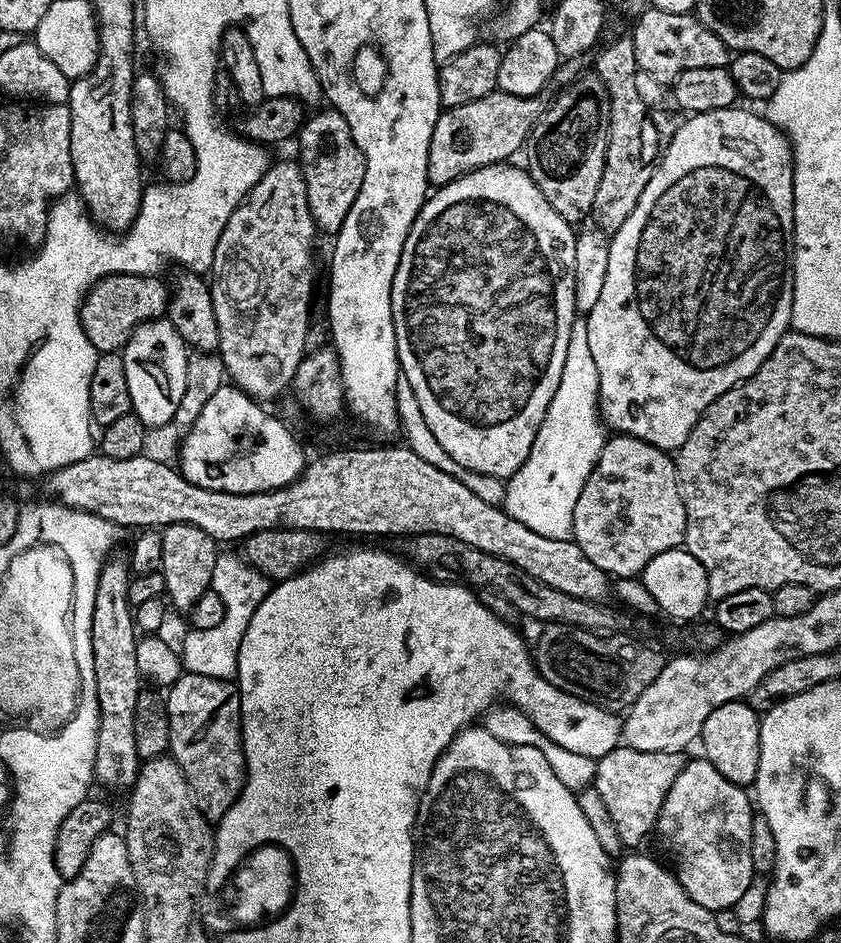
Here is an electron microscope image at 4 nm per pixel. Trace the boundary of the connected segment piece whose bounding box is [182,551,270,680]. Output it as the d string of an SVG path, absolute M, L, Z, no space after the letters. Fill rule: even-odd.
M221 551L214 562L210 591L222 598L226 614L222 614L222 622L211 630L189 631L189 636L184 640L184 652L182 648L182 668L184 672L202 674L206 678L232 680L238 670L238 650L242 646L244 631L246 626L250 626L250 618L254 618L254 610L258 610L258 606L268 597L270 581L243 555L235 556L232 552Z

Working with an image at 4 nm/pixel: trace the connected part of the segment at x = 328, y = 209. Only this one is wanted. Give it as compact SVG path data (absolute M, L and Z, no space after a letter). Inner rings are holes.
M335 110L327 111L305 119L298 133L298 163L306 182L306 202L312 220L321 233L335 234L342 230L342 222L346 222L346 214L350 214L354 198L358 198L364 177L364 155L350 134L346 118Z

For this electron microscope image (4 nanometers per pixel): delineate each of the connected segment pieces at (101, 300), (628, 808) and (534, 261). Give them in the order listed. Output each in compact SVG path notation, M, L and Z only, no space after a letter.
M114 274L103 276L80 303L80 325L86 330L86 338L96 347L97 353L120 352L139 324L147 320L159 320L167 313L170 288L160 281L159 275L135 276Z
M627 746L610 750L596 761L594 787L602 794L610 818L614 818L625 849L639 849L640 843L653 835L662 802L666 802L666 794L670 794L670 786L682 774L685 763L684 752L639 752Z
M508 162L486 164L483 168L476 168L465 176L459 176L457 180L439 185L425 199L410 226L410 234L406 234L398 270L392 283L392 321L396 335L396 353L400 359L403 379L406 384L408 380L413 394L416 395L414 404L423 427L432 431L439 451L450 454L450 458L454 458L454 462L458 462L458 466L462 466L465 472L477 472L497 478L512 476L520 469L522 462L526 462L534 446L539 424L546 418L550 398L554 398L554 390L558 390L558 378L562 378L562 366L566 366L566 354L570 346L570 330L578 324L574 270L577 233L573 225L560 217L554 206L550 206L550 202L546 202L542 190L538 190L527 171L523 167L511 168L510 165Z

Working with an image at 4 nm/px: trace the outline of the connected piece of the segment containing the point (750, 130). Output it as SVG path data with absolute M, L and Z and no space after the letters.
M733 106L731 108L723 108L722 110L710 110L709 112L697 112L689 115L685 124L681 123L676 129L676 133L667 141L666 147L663 149L662 155L655 165L650 182L646 182L646 190L642 190L642 198L638 198L638 206L634 206L634 210L630 210L630 218L626 218L622 222L620 229L611 233L610 243L608 245L608 265L606 266L606 283L602 285L602 294L598 298L598 302L594 302L594 310L590 310L586 314L586 327L588 337L590 338L590 354L594 354L594 366L598 366L598 386L600 387L600 415L603 423L607 425L613 433L633 436L639 440L644 440L648 444L652 444L655 448L665 450L675 450L682 446L682 442L686 442L686 438L690 434L690 430L694 430L694 426L698 422L698 418L706 411L722 394L726 394L726 390L730 390L734 385L740 383L741 380L750 378L758 370L758 366L762 366L762 362L766 362L766 358L774 350L774 346L778 346L778 342L789 331L792 322L792 269L790 261L792 258L792 231L794 230L794 178L792 177L792 145L789 144L787 136L780 129L775 128L763 115L760 116L756 112L747 112L741 106Z

